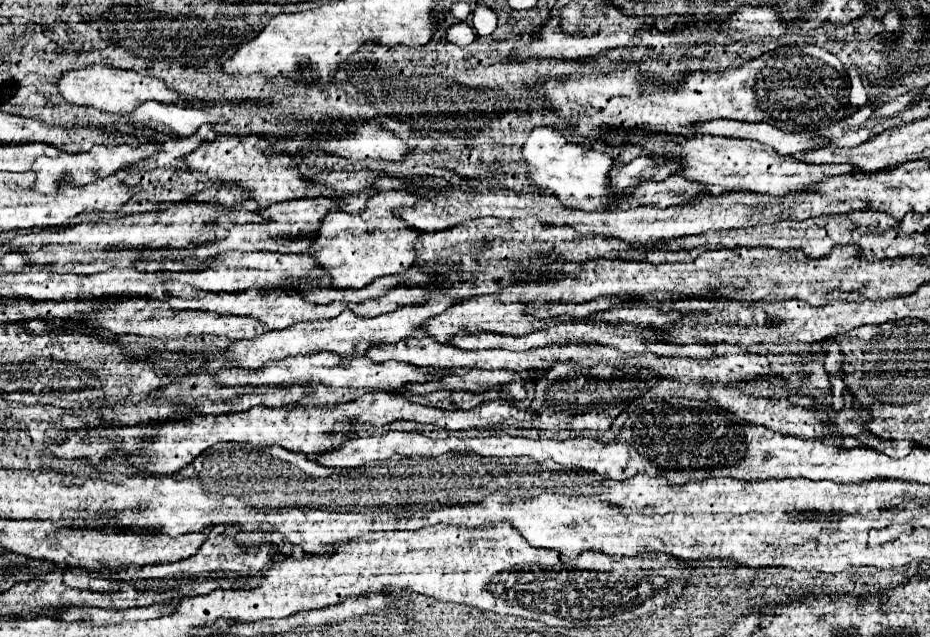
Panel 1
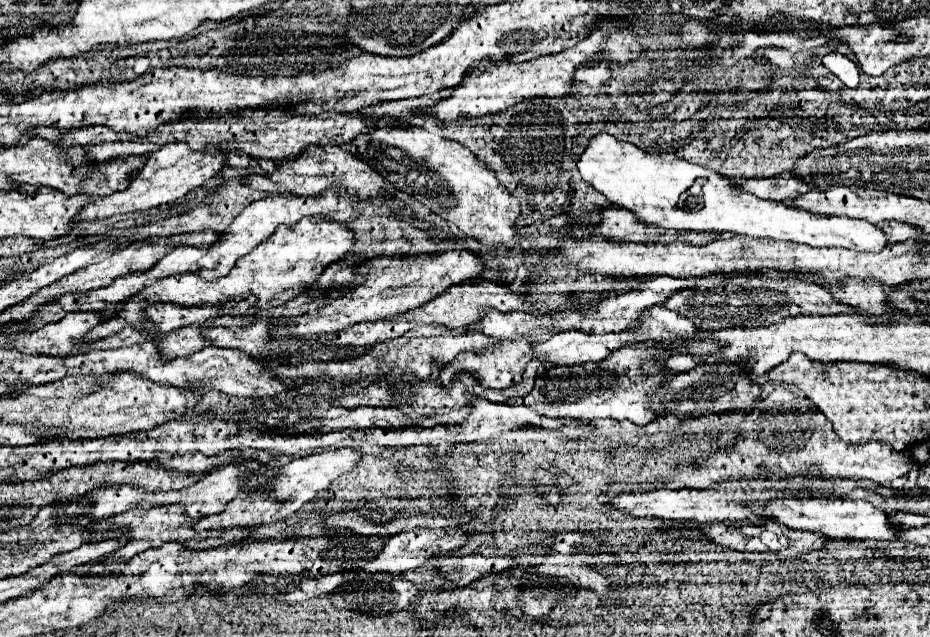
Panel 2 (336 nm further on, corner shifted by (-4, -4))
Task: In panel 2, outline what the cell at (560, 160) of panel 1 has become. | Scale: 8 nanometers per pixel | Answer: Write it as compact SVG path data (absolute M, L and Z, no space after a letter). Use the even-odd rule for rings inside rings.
M601 133L589 141L577 165L581 177L587 183L591 183L615 205L633 211L645 225L679 231L729 231L749 237L805 243L811 247L845 247L871 253L879 253L881 249L891 245L887 233L869 221L843 215L815 215L781 201L759 199L713 169L693 165L675 157L673 153L647 153L627 141L617 141L607 133ZM697 181L703 183L701 209L679 209L679 197Z

